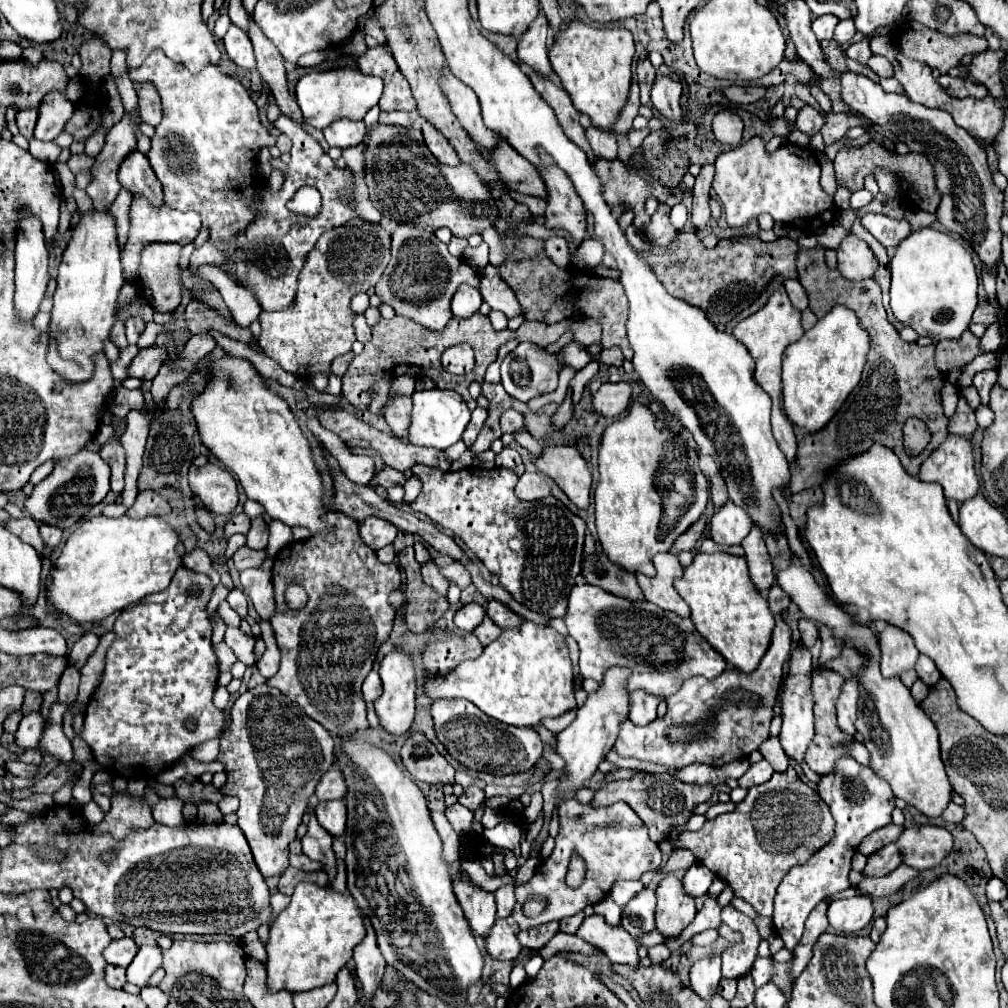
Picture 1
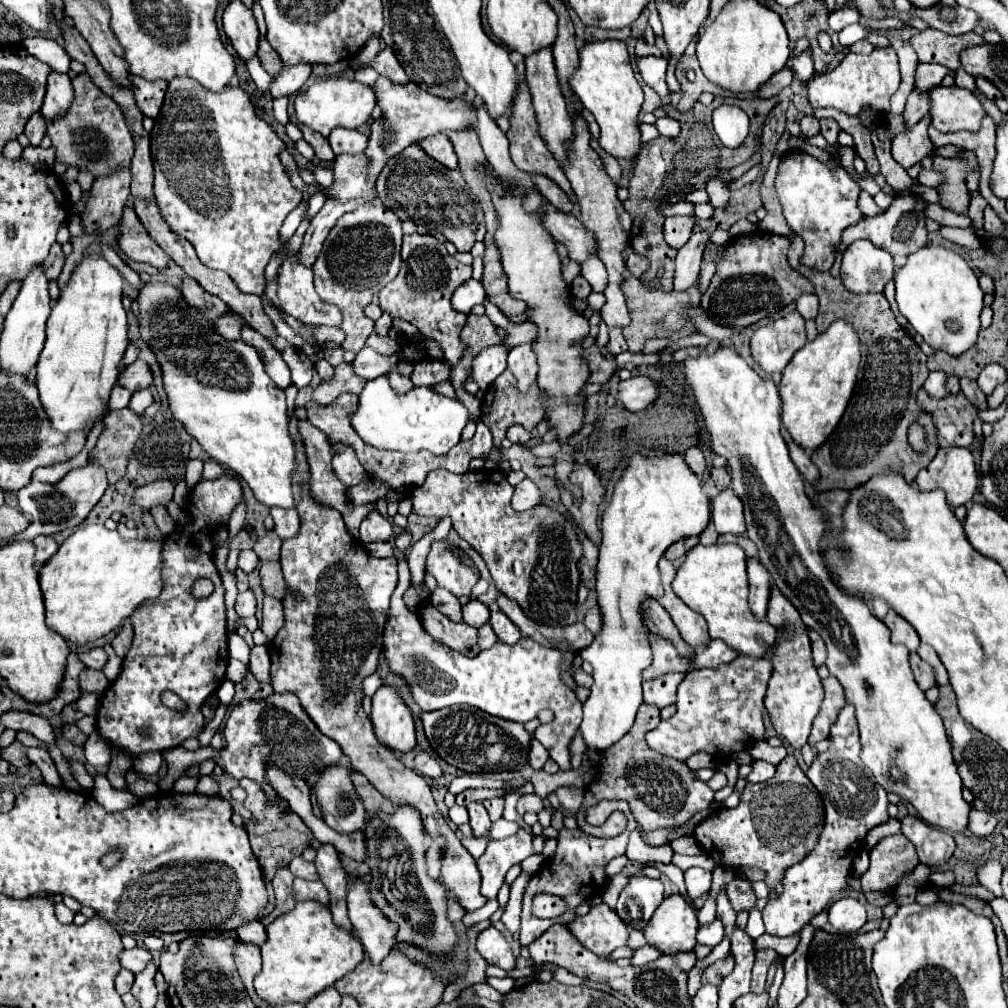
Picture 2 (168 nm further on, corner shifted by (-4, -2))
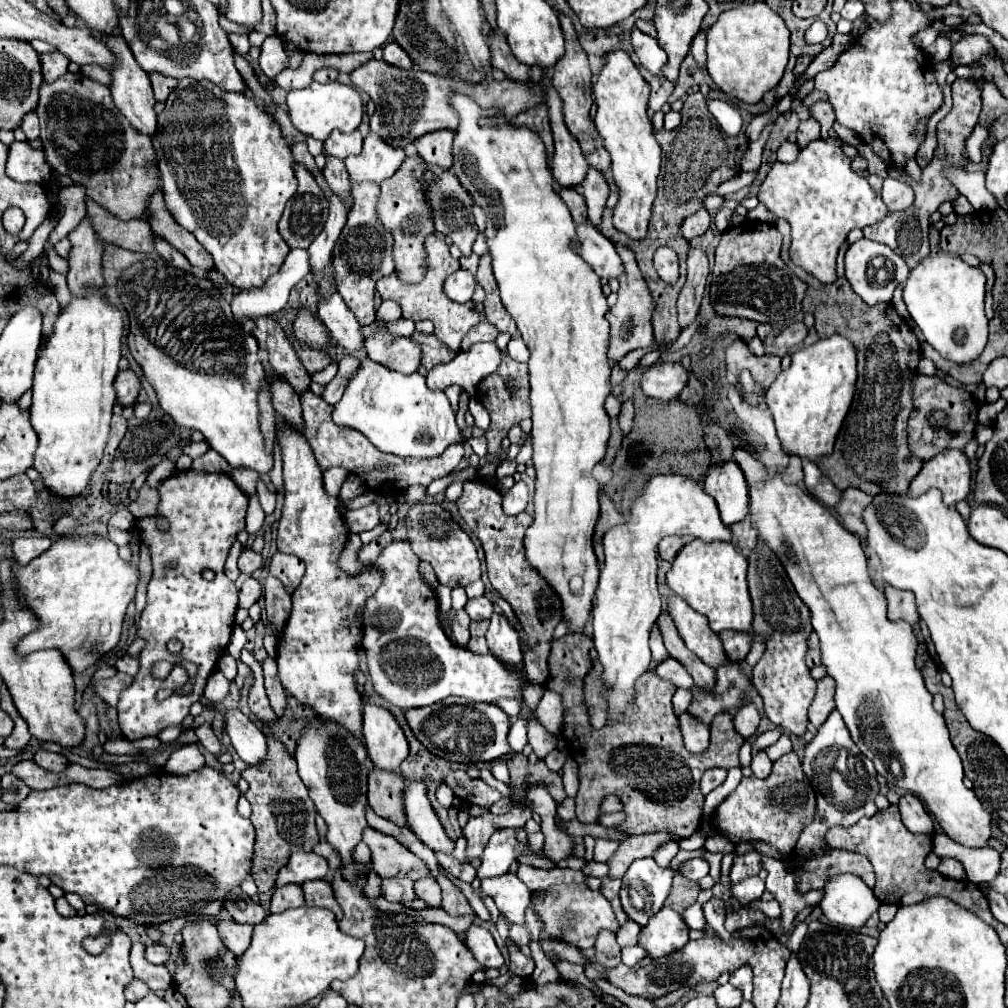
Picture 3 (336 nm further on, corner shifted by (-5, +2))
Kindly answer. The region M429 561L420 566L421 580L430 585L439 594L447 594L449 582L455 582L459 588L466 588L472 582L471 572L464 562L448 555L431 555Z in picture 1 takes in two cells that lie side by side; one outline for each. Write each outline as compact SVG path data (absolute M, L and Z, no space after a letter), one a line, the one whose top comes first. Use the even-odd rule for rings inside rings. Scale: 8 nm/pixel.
M432 554L431 559L427 561L424 565L420 566L420 576L421 580L425 582L426 585L430 585L432 589L435 589L439 594L447 594L449 587L449 581L445 576L442 576L441 570L438 569L436 562L434 562L434 555Z
M435 554L434 562L441 570L442 576L445 576L449 582L455 582L459 588L466 588L471 584L471 572L469 572L468 566L464 562L442 554Z

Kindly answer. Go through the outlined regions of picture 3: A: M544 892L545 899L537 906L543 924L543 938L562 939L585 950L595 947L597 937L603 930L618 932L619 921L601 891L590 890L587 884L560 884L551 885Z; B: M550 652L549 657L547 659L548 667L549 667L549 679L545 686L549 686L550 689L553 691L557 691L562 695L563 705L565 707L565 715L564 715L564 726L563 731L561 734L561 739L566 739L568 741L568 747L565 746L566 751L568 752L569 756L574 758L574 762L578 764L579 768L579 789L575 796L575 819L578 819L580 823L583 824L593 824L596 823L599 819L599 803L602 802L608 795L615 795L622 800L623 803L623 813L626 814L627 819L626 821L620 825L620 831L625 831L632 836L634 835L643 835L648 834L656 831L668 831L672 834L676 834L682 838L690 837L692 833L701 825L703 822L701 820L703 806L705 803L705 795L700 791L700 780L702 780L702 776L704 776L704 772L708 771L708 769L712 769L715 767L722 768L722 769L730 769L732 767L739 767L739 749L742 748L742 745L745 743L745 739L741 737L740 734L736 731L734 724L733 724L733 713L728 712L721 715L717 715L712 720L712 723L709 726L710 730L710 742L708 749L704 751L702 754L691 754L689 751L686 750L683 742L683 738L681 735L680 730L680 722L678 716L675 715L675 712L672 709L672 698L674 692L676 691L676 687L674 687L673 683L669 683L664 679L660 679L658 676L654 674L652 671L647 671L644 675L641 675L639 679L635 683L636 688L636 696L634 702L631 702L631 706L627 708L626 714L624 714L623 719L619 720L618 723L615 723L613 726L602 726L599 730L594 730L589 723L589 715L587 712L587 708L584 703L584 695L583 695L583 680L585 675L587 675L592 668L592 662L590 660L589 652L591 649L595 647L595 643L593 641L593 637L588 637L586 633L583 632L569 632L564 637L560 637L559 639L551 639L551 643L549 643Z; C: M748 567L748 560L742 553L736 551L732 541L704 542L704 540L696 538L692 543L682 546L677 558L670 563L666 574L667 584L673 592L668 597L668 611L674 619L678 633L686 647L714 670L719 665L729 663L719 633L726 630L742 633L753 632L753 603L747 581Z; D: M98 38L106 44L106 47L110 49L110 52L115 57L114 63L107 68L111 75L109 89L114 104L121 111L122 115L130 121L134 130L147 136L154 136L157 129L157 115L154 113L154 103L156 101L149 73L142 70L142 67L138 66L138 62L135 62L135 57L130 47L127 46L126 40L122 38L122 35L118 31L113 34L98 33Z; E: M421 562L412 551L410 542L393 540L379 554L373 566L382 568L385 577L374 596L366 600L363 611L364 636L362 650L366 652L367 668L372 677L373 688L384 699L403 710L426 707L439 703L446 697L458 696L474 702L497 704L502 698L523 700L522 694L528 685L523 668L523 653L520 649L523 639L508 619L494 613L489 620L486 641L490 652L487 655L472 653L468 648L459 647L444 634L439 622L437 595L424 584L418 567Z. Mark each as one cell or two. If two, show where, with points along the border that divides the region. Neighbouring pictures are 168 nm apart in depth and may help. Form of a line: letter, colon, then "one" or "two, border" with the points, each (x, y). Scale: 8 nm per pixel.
A: one
B: one
C: two, border (673, 594), (678, 594), (693, 608), (701, 612), (706, 617), (709, 626), (718, 634)
D: one
E: two, border (490, 652), (511, 665), (521, 667)

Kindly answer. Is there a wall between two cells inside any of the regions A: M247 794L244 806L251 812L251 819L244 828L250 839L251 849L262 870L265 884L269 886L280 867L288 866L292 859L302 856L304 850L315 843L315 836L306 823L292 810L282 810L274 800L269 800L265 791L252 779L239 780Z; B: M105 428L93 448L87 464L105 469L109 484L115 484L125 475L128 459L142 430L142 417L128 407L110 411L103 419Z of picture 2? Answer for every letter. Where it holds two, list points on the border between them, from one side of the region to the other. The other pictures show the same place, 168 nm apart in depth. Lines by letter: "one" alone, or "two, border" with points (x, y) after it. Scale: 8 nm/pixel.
A: one
B: one

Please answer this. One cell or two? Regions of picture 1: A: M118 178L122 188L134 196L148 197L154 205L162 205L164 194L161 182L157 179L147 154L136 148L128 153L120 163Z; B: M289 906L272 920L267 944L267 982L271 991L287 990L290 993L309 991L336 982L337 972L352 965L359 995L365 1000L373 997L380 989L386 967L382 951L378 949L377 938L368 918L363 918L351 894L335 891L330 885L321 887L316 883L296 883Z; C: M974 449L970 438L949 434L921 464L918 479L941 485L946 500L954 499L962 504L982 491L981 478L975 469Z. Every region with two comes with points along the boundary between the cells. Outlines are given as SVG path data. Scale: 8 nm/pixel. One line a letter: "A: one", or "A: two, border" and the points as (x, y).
A: one
B: two, border (364, 918), (365, 935), (353, 949), (351, 964)
C: one

